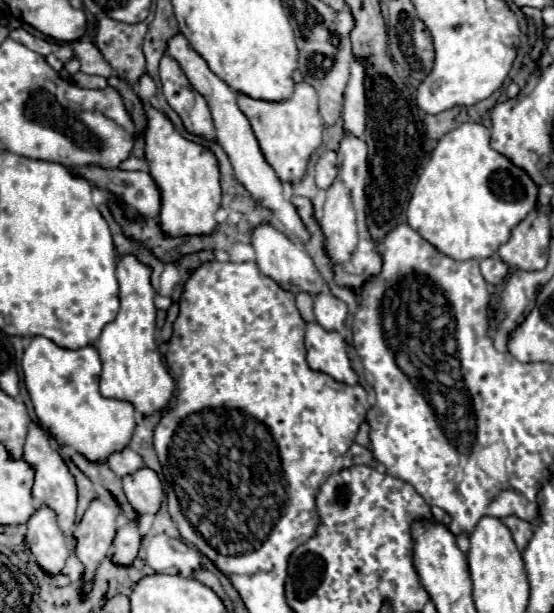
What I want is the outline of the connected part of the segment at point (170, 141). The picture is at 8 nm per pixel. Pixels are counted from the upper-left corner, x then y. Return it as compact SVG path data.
M146 74L140 78L138 82L138 98L144 104L146 110L146 162L150 164L150 174L156 180L160 192L162 192L162 210L160 210L160 224L162 228L170 234L170 236L184 236L184 234L210 234L216 226L214 220L214 212L220 206L220 168L218 168L218 160L214 156L214 152L198 142L192 142L188 138L184 138L174 124L168 120L168 116L160 110L156 110L150 104L150 98L156 94L156 86L152 82L152 78Z

